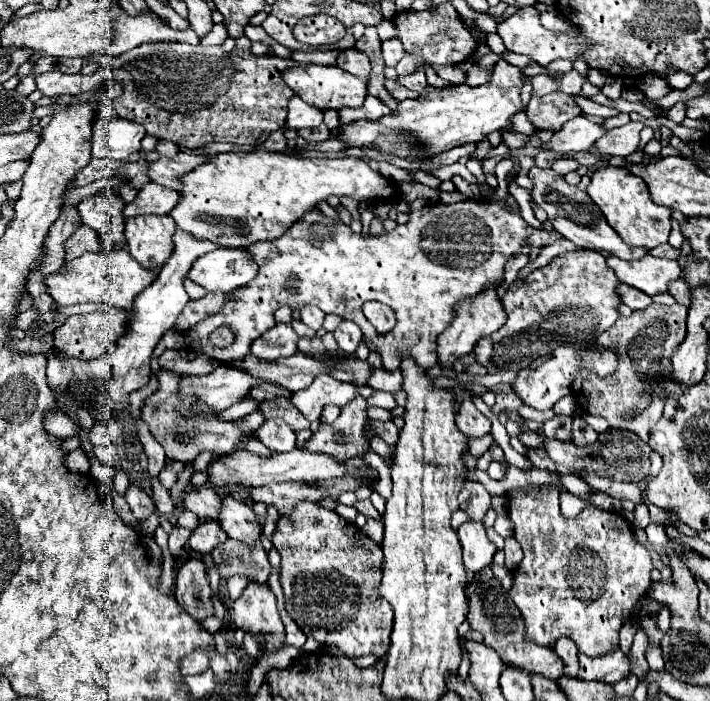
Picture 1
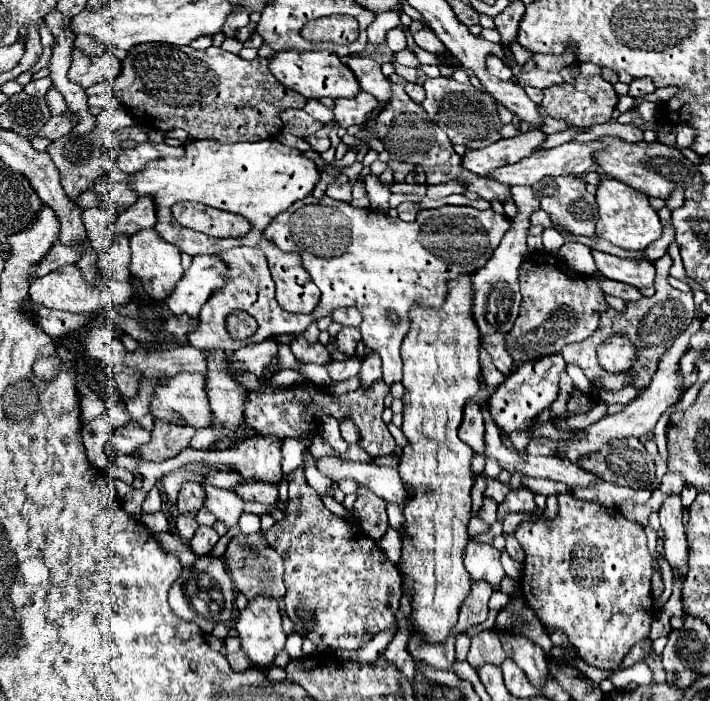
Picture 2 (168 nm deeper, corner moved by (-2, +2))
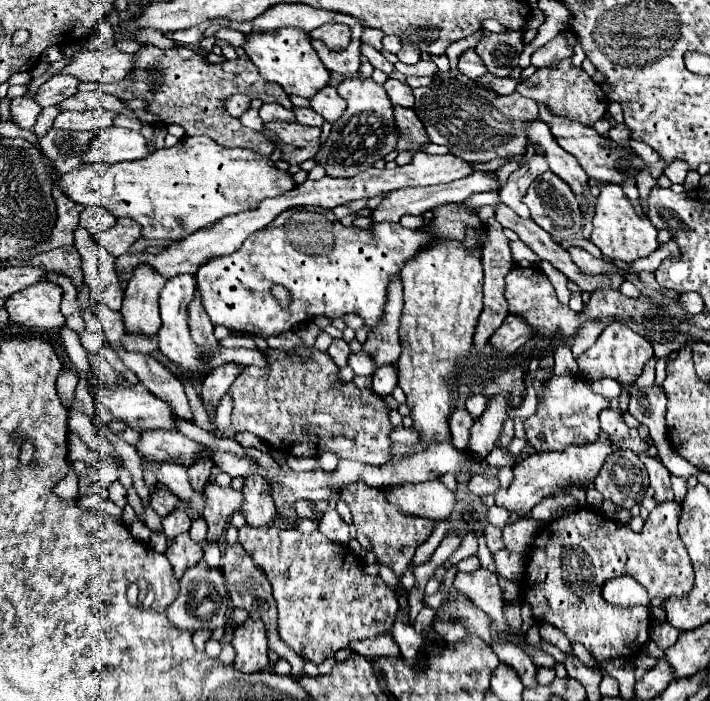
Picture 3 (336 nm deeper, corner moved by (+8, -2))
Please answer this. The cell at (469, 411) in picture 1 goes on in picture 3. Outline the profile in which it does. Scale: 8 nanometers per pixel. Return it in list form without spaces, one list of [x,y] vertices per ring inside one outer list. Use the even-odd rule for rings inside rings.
[[[455,408],[451,418],[449,418],[449,426],[451,426],[451,442],[455,448],[465,450],[469,444],[469,428],[473,426],[473,416],[467,410]]]

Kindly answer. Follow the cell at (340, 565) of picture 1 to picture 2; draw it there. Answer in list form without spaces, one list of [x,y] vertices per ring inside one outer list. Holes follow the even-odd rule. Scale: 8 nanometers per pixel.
[[[303,455],[302,464],[289,480],[287,518],[275,522],[263,536],[285,562],[285,608],[295,624],[293,632],[323,648],[357,650],[393,624],[403,580],[375,540],[345,518],[331,514],[319,494],[305,484],[305,460]]]

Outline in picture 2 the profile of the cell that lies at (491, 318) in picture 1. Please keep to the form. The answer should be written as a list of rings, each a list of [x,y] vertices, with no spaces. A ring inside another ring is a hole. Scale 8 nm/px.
[[[513,186],[511,188],[513,202],[517,206],[517,214],[511,218],[511,228],[503,236],[499,248],[493,252],[491,260],[479,268],[473,276],[473,288],[475,288],[475,298],[473,298],[473,314],[479,326],[481,336],[495,334],[495,332],[509,332],[515,324],[515,318],[519,314],[519,304],[521,304],[521,294],[519,294],[519,266],[527,256],[527,232],[531,226],[531,214],[539,210],[539,198],[533,194],[531,186]]]

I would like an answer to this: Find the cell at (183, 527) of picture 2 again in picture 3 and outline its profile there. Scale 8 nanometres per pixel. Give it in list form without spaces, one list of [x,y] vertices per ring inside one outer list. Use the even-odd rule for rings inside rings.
[[[177,510],[177,512],[171,512],[169,516],[163,518],[163,532],[167,534],[169,540],[173,540],[175,536],[187,532],[189,524],[191,524],[191,518],[183,510]]]

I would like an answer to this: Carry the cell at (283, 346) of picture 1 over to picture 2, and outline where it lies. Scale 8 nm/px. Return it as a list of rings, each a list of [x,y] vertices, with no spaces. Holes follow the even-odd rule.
[[[271,340],[243,346],[231,356],[231,370],[251,372],[261,378],[261,370],[271,362],[275,354],[277,354],[277,344]]]

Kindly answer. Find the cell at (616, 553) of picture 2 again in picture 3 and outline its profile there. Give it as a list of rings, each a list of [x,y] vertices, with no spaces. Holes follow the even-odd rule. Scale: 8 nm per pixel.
[[[671,500],[669,504],[663,504],[663,508],[655,508],[651,518],[645,522],[643,532],[633,532],[629,526],[617,524],[609,518],[605,518],[597,510],[581,508],[575,512],[569,512],[565,516],[559,516],[545,526],[531,544],[529,560],[525,566],[525,604],[531,606],[533,616],[557,626],[571,642],[583,644],[599,662],[609,662],[613,658],[625,658],[635,656],[641,646],[649,640],[649,608],[643,606],[625,607],[613,606],[603,600],[601,588],[607,580],[617,576],[633,576],[637,582],[641,582],[648,590],[650,600],[658,597],[664,600],[671,596],[685,596],[693,588],[693,568],[689,554],[685,552],[683,542],[677,534],[681,504]]]

